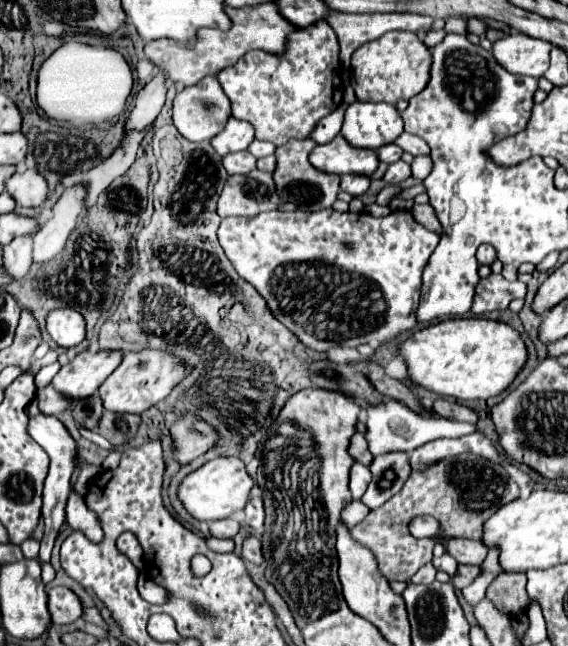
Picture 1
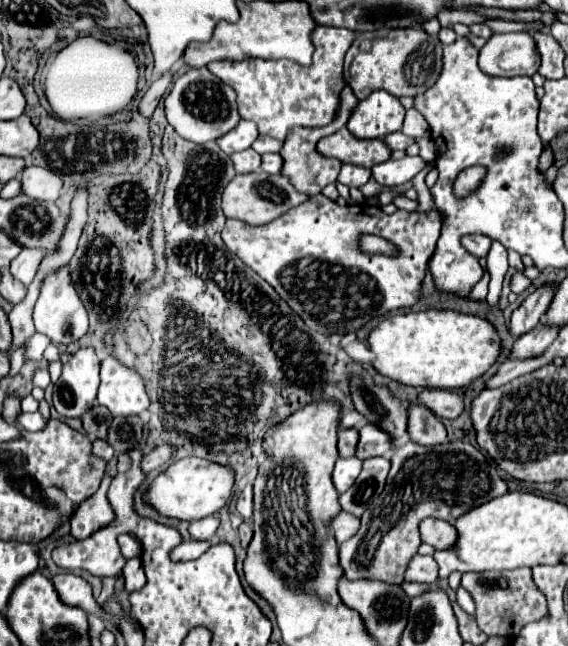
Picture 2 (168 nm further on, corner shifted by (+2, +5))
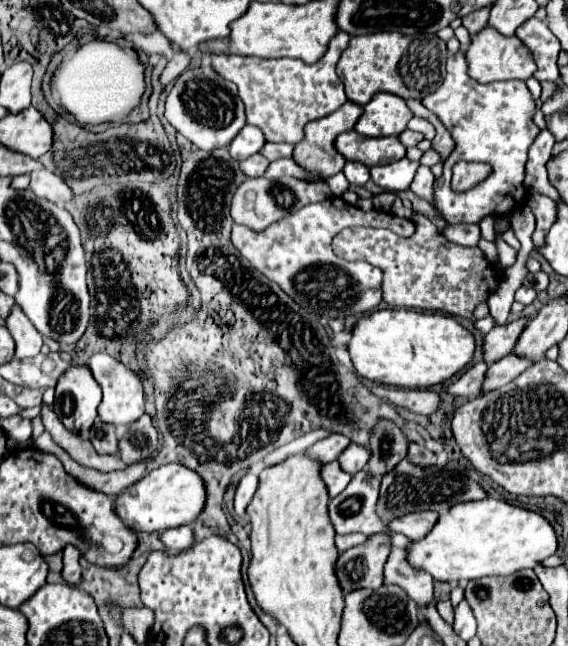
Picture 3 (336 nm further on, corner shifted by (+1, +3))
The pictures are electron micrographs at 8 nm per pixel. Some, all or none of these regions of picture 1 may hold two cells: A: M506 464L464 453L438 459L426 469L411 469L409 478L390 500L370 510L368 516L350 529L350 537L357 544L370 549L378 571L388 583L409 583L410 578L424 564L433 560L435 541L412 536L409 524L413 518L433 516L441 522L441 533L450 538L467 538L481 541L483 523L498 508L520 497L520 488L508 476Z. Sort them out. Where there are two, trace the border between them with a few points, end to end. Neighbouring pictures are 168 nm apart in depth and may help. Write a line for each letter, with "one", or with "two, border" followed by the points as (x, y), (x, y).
A: one

